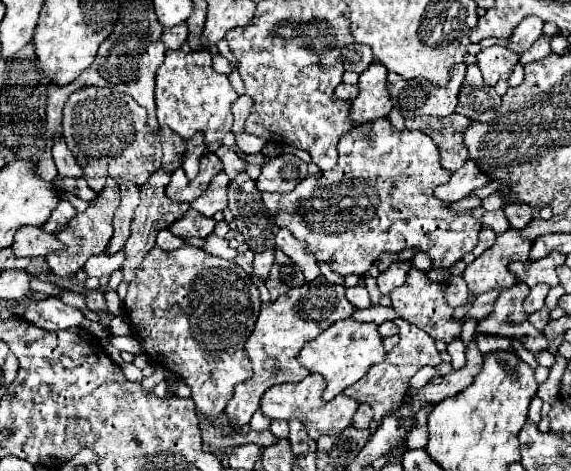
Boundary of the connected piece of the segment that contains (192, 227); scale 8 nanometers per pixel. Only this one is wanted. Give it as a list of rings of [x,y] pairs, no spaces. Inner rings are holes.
[[[189,208],[177,222],[173,222],[169,226],[169,230],[179,236],[179,238],[207,238],[215,228],[215,220],[213,218],[203,218],[199,212],[195,212],[193,208]]]

